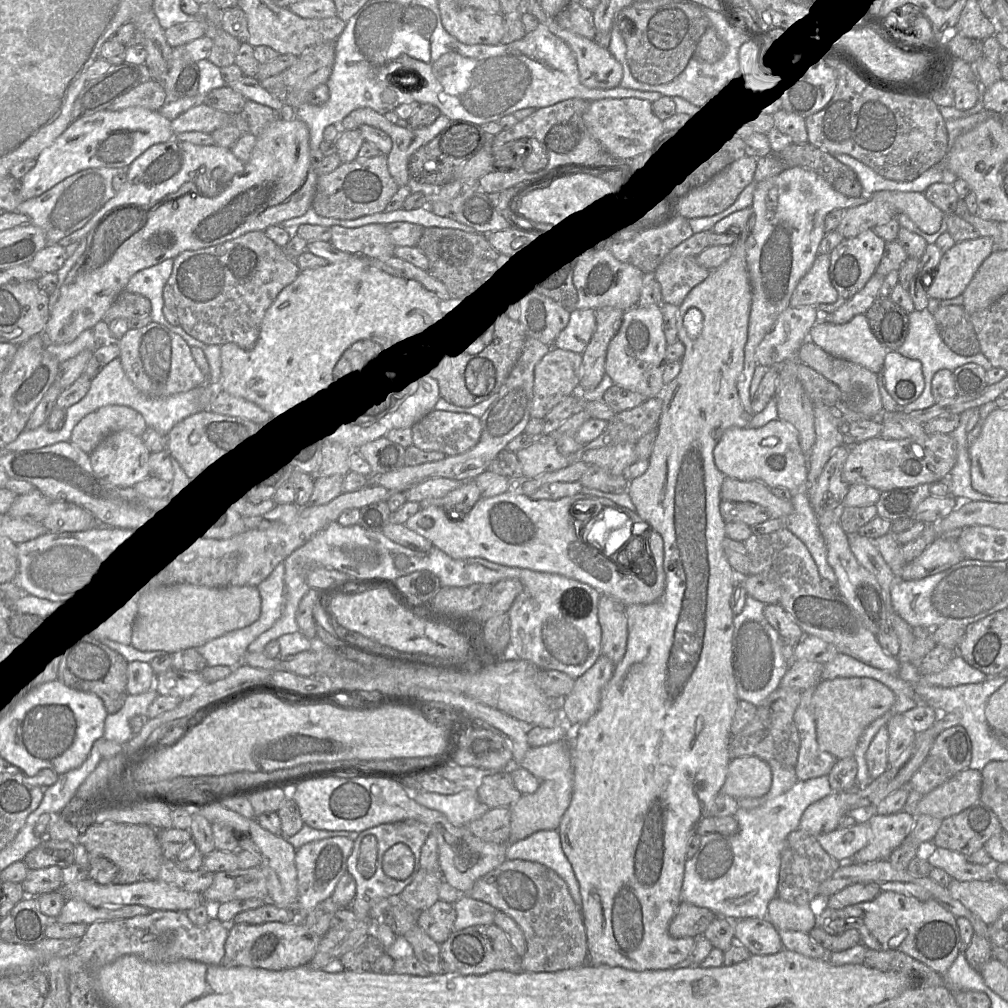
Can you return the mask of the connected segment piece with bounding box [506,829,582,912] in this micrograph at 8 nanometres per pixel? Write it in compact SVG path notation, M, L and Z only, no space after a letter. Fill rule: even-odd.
M557 829L539 830L524 839L507 843L506 859L538 862L556 872L566 882L570 895L581 912L579 884L562 850Z

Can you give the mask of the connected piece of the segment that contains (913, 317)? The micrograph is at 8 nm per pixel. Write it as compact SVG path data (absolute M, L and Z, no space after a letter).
M927 308L921 311L914 310L913 312L909 313L908 317L908 335L897 352L906 358L916 359L921 362L925 386L921 395L915 401L902 407L904 413L909 414L913 411L923 410L933 406L936 403L932 395L932 379L938 370L947 369L953 372L956 368L968 363L979 364L986 371L993 367L990 361L982 354L982 352L979 352L974 356L964 357L950 350L939 334L933 314Z

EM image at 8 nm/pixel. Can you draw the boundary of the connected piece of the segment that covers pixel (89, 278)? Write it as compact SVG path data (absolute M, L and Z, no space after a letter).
M296 117L291 120L279 118L266 127L258 136L250 159L244 165L244 170L236 174L226 187L214 197L206 197L194 182L188 181L175 192L168 194L162 200L153 205L122 204L108 209L94 227L79 241L77 248L77 261L69 271L65 281L60 286L60 295L55 305L50 309L49 319L42 335L51 344L68 344L73 342L84 330L92 329L97 322L103 319L117 296L124 290L129 279L138 271L149 268L163 262L166 259L174 259L180 253L187 250L198 250L216 246L235 239L252 231L265 231L269 226L280 225L282 222L304 215L311 207L316 193L318 175L314 170L310 159L310 134L308 126Z

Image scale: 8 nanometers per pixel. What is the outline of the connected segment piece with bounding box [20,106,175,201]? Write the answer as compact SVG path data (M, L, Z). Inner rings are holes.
M128 107L119 111L103 110L73 120L67 129L37 157L37 163L20 180L25 201L37 197L65 178L89 168L127 167L149 147L175 137L171 121L159 111Z

